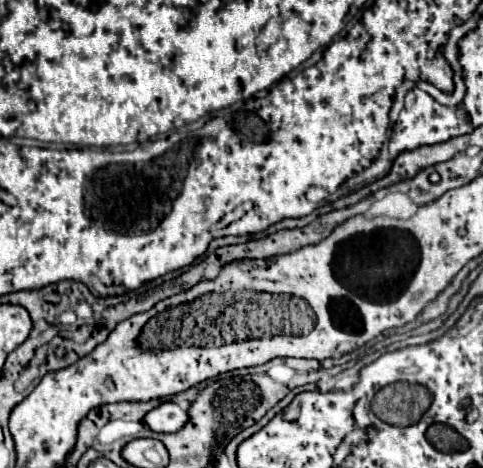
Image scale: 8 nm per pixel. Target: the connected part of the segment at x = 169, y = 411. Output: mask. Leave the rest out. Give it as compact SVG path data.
M163 402L159 408L151 410L145 416L145 424L153 430L153 432L179 432L185 424L189 422L189 414L187 410L183 410L181 406L173 404L173 402Z

